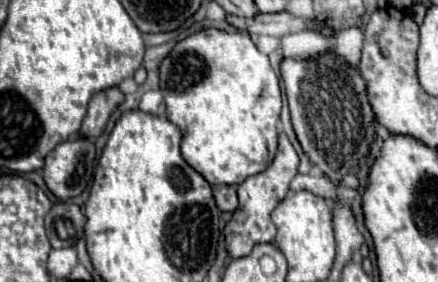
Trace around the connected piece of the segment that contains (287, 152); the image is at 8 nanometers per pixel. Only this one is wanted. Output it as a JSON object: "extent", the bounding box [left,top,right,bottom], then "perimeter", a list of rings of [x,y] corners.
{"extent":[224,133,300,259],"perimeter":[[[280,133],[278,151],[276,151],[276,157],[274,157],[272,165],[266,171],[262,171],[258,175],[252,175],[244,183],[238,185],[240,205],[234,211],[232,219],[226,223],[226,229],[224,229],[226,247],[228,247],[228,253],[230,253],[232,259],[248,255],[256,243],[274,243],[276,227],[274,227],[270,215],[276,209],[276,205],[286,197],[288,185],[290,185],[292,177],[298,173],[298,163],[300,163],[300,157],[298,157],[296,149],[292,147],[286,133]]]}

